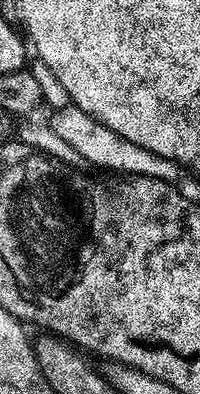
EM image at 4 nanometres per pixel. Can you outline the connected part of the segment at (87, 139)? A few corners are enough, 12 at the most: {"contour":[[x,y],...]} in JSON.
{"contour":[[69,103],[49,127],[95,167],[175,180],[175,161],[146,151]]}

